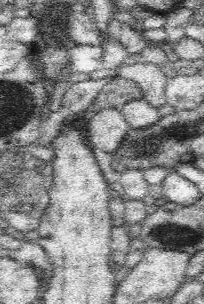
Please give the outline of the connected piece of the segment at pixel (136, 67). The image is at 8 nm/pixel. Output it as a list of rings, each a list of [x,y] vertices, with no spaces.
[[[137,64],[123,65],[121,70],[105,70],[101,68],[97,72],[90,74],[92,80],[102,80],[110,76],[120,76],[125,81],[135,83],[141,95],[152,106],[160,107],[166,104],[166,89],[168,78],[162,72],[162,68],[155,64]]]

